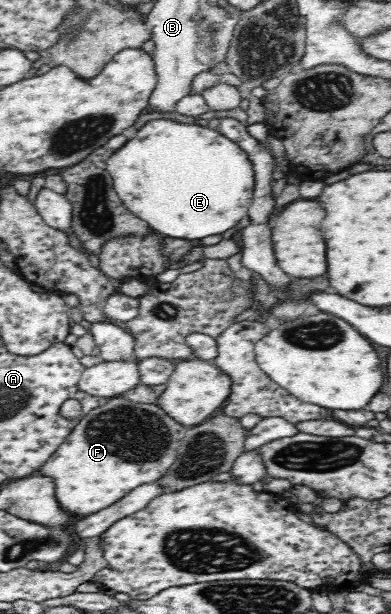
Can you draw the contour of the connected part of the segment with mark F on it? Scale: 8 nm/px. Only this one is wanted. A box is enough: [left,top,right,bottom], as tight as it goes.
[37,396,188,517]

